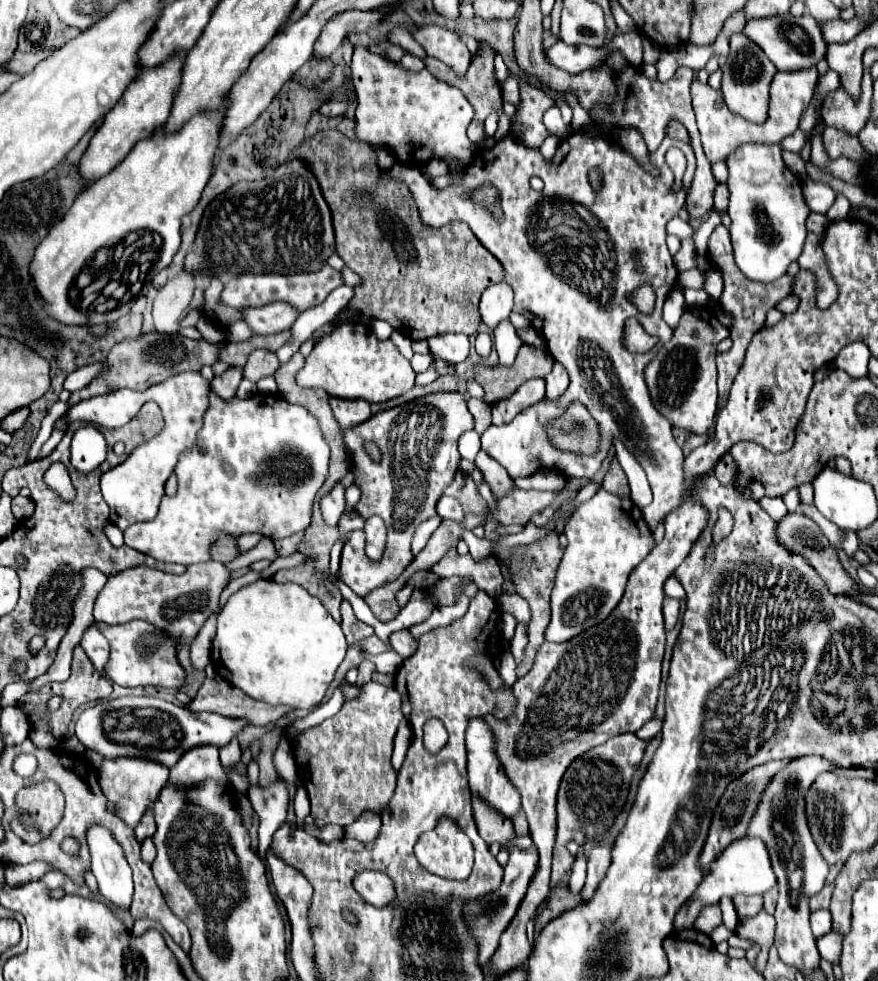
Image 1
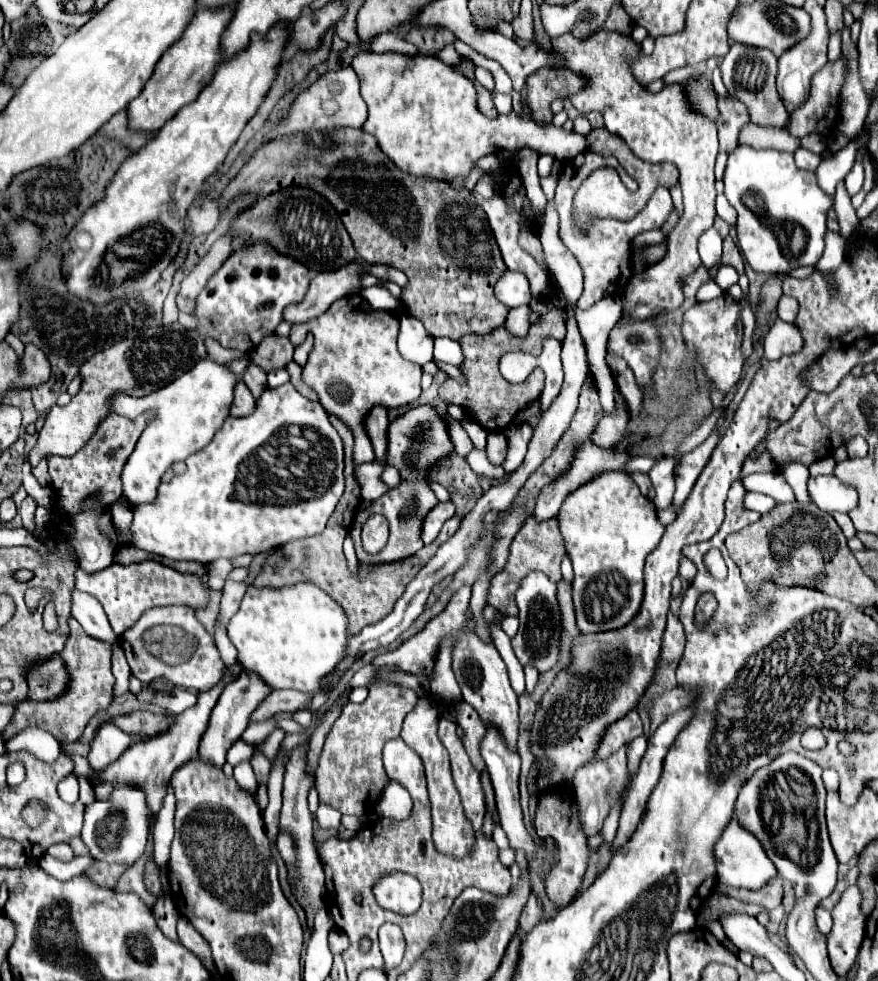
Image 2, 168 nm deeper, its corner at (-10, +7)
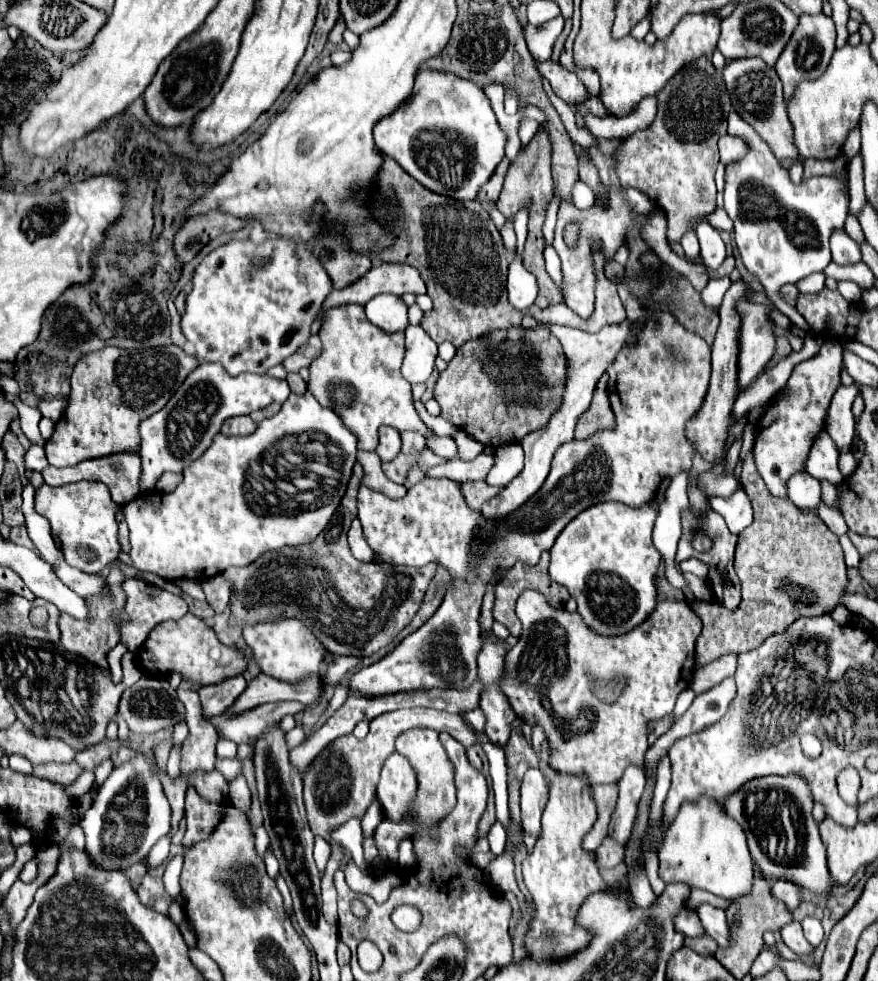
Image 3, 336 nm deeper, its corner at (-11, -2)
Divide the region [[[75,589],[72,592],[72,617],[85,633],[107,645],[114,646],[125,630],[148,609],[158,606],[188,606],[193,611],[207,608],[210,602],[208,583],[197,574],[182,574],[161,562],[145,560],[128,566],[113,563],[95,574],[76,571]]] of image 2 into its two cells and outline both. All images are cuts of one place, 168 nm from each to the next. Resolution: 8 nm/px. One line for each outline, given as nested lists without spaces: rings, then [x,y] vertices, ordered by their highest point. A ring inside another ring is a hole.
[[[145,560],[128,566],[113,563],[109,568],[95,574],[87,574],[81,569],[76,571],[75,589],[93,596],[101,603],[108,616],[111,629],[120,638],[125,630],[135,625],[136,620],[148,609],[158,606],[188,606],[193,611],[207,608],[210,602],[208,583],[197,574],[182,574],[163,565],[161,562]]]
[[[73,590],[72,592],[72,617],[79,622],[85,633],[107,645],[114,646],[118,643],[118,637],[111,629],[108,616],[101,603],[93,596]]]

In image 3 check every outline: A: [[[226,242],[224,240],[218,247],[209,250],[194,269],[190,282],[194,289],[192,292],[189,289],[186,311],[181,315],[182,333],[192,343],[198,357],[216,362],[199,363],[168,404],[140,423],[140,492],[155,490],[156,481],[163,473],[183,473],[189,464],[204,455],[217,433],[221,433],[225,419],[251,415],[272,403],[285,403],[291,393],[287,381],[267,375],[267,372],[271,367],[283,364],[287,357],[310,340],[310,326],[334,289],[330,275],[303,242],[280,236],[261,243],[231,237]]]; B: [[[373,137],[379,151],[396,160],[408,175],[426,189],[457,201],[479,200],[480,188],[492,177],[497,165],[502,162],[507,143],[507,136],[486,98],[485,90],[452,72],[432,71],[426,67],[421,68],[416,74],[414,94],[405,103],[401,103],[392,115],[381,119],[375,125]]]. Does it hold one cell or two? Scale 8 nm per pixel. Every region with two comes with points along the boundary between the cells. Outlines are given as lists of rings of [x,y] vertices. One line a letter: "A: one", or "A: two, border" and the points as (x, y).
A: two, border (215, 363), (217, 362), (233, 375), (246, 371), (266, 374)
B: one

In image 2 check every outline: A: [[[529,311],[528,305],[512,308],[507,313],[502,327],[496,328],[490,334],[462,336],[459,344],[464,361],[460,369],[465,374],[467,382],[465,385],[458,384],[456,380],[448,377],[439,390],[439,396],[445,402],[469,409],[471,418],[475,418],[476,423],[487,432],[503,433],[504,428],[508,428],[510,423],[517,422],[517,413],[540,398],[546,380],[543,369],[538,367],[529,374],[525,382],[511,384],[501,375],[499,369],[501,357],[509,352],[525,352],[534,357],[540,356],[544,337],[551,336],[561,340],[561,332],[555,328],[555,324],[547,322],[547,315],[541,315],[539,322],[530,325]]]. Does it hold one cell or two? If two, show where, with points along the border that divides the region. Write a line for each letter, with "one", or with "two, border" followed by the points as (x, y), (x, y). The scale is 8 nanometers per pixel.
A: two, border (530, 325), (527, 333), (521, 338), (514, 337), (504, 327), (501, 327)

